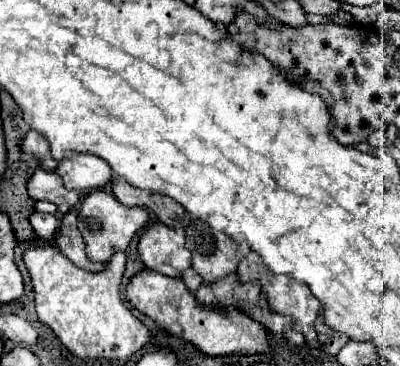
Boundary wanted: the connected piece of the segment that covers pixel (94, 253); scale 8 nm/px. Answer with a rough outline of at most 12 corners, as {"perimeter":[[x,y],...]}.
{"perimeter":[[106,190],[90,192],[78,230],[92,262],[108,262],[148,224]]}

